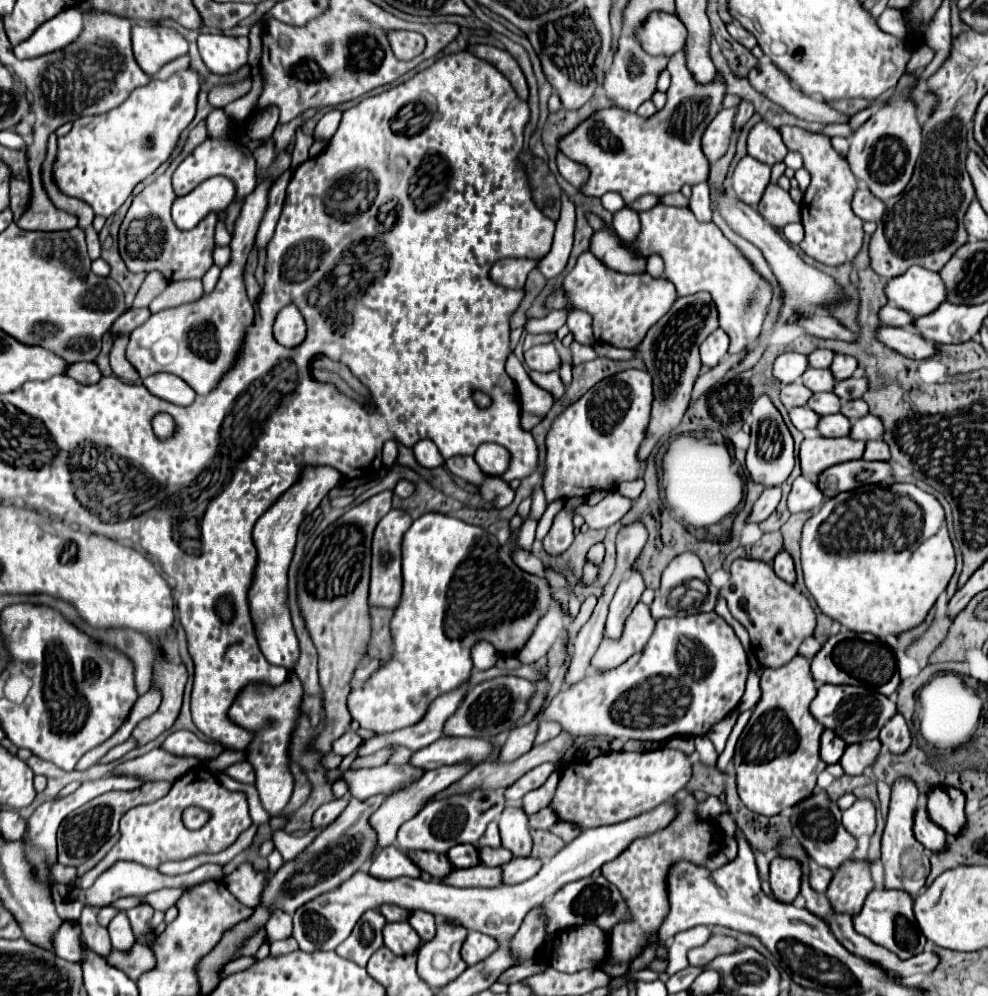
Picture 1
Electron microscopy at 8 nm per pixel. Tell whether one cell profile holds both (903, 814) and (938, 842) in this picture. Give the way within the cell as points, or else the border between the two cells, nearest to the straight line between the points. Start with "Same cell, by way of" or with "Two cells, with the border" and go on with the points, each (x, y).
Two cells, with the border (917, 810), (916, 814), (914, 815), (913, 832), (915, 833), (916, 839), (922, 845), (924, 845), (926, 849), (929, 849), (931, 851), (931, 854)

